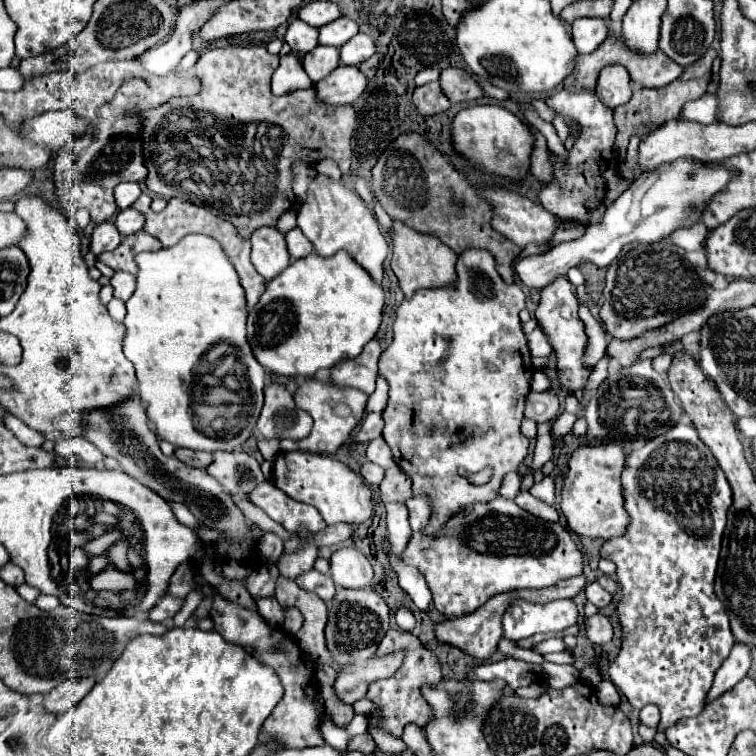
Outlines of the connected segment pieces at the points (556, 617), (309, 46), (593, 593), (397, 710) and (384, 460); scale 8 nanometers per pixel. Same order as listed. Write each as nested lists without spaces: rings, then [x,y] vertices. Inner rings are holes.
[[[518,599],[502,615],[504,637],[510,641],[520,641],[536,633],[558,633],[570,625],[576,625],[576,617],[578,609],[570,599],[550,601],[546,605]]]
[[[294,19],[288,25],[284,41],[292,47],[294,53],[300,53],[300,55],[310,53],[312,49],[318,47],[318,29],[312,27],[312,25],[306,25],[300,19]]]
[[[594,581],[594,583],[590,583],[590,585],[586,587],[586,597],[588,597],[588,601],[590,601],[590,603],[594,603],[598,609],[608,607],[608,605],[610,605],[610,601],[612,601],[612,595],[610,595],[608,591],[604,591],[596,581]]]
[[[390,629],[386,633],[386,637],[382,639],[380,647],[378,647],[378,653],[376,655],[388,655],[388,653],[394,653],[394,651],[406,651],[404,655],[404,663],[402,667],[398,669],[398,673],[390,679],[384,679],[384,681],[374,681],[368,689],[368,699],[374,701],[380,711],[382,711],[382,719],[380,719],[380,727],[390,731],[392,735],[400,737],[402,735],[402,729],[408,725],[408,723],[416,723],[416,725],[426,725],[426,721],[430,721],[430,705],[424,701],[422,693],[420,693],[420,687],[426,685],[426,683],[438,683],[442,679],[442,673],[440,673],[440,665],[438,665],[438,657],[434,653],[430,653],[428,649],[424,649],[424,645],[418,641],[416,635],[408,633],[408,631],[400,631],[400,629]]]
[[[376,437],[374,441],[370,441],[370,445],[368,445],[368,449],[366,449],[366,457],[368,457],[372,463],[384,467],[384,469],[388,469],[390,465],[394,465],[392,453],[390,453],[390,449],[388,449],[388,445],[386,445],[386,441],[384,441],[382,437]]]

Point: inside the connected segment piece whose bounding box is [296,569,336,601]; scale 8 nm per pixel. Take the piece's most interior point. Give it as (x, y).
(312, 580)

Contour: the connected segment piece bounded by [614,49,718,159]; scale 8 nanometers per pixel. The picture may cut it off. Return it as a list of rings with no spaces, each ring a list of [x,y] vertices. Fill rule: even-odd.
[[[708,49],[706,55],[702,55],[694,65],[686,67],[684,73],[670,83],[668,87],[660,87],[660,89],[636,89],[632,99],[626,105],[620,105],[614,109],[614,121],[618,127],[618,135],[616,135],[616,145],[614,151],[618,153],[618,157],[622,159],[626,155],[626,147],[628,147],[628,139],[630,135],[640,135],[644,137],[646,133],[650,133],[652,129],[660,127],[662,123],[676,119],[680,115],[680,109],[686,101],[694,101],[700,99],[706,93],[706,85],[712,79],[712,61],[718,57],[716,49]]]

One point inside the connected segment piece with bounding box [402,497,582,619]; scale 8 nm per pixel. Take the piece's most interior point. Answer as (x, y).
(533, 553)

